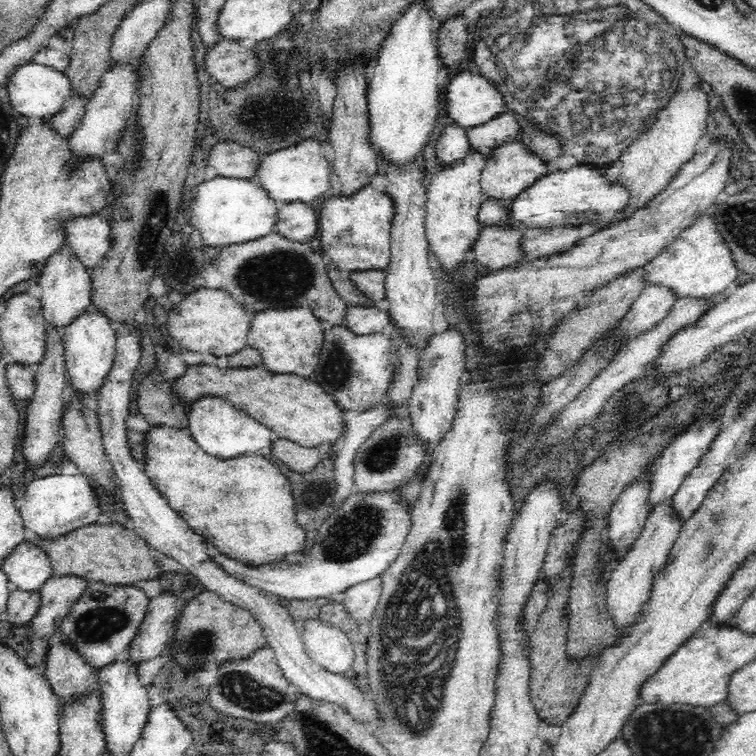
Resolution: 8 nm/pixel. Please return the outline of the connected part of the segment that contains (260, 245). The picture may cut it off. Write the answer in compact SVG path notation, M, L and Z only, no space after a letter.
M275 230L266 236L244 244L233 244L222 247L217 256L217 272L223 278L222 289L230 292L236 302L249 311L252 315L264 308L276 308L277 305L304 304L309 306L320 320L332 325L342 325L345 322L349 305L366 308L375 307L375 301L362 294L350 280L340 280L340 274L327 256L314 251L310 243L292 242L282 237Z

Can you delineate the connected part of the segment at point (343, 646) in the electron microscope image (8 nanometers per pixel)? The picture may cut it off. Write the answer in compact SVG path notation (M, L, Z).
M320 618L304 620L300 638L310 659L330 673L351 675L358 666L358 651L338 625L326 626Z

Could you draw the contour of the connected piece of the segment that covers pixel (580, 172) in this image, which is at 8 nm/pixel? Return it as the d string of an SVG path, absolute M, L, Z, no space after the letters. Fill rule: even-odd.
M578 164L565 171L549 172L528 185L509 202L505 226L509 226L512 220L522 222L528 228L548 228L558 224L578 224L590 216L596 229L599 229L600 224L605 224L614 213L624 209L628 200L629 195L624 187L610 183L600 168Z

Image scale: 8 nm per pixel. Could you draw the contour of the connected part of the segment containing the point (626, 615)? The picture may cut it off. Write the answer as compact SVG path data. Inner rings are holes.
M672 497L660 500L660 504L654 505L648 513L641 534L633 541L629 552L626 552L610 571L609 580L606 582L605 602L617 630L624 628L632 618L636 617L637 613L641 612L641 606L649 600L649 585L652 584L653 574L668 559L669 550L678 537L682 523L679 512L675 511Z

